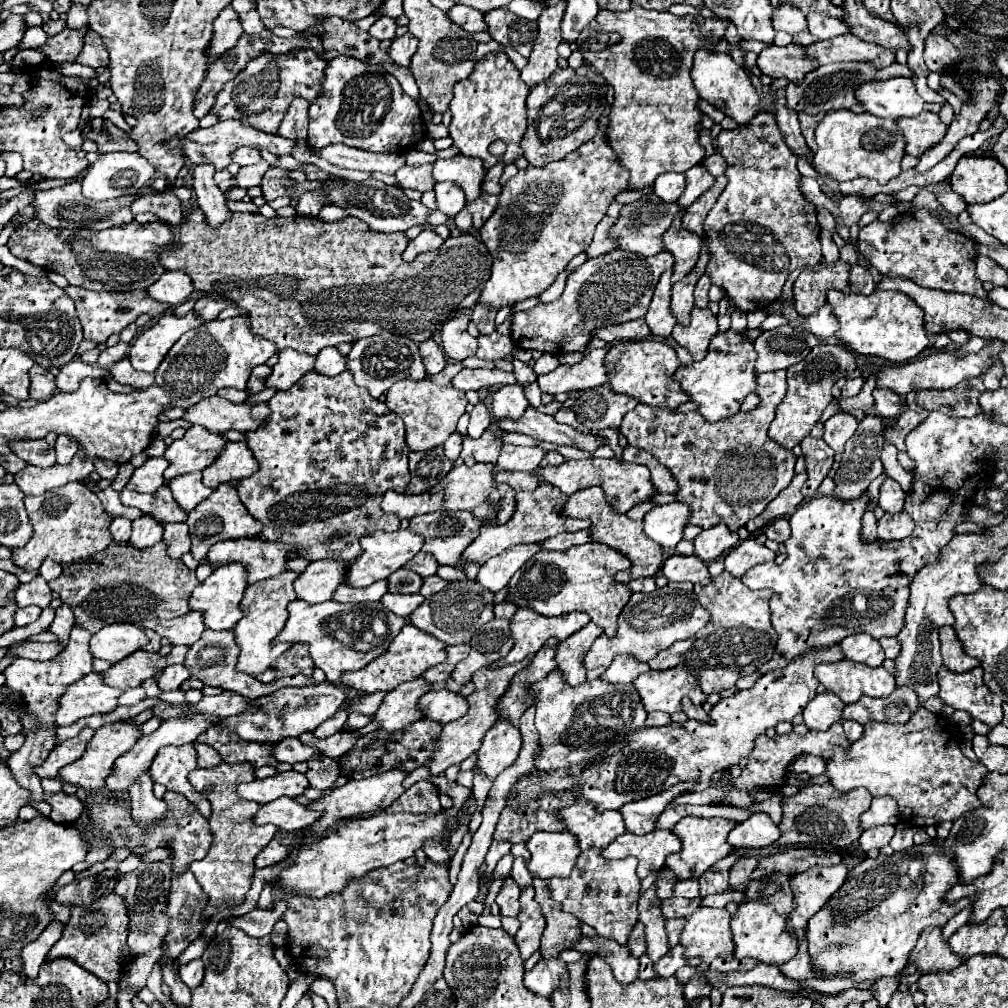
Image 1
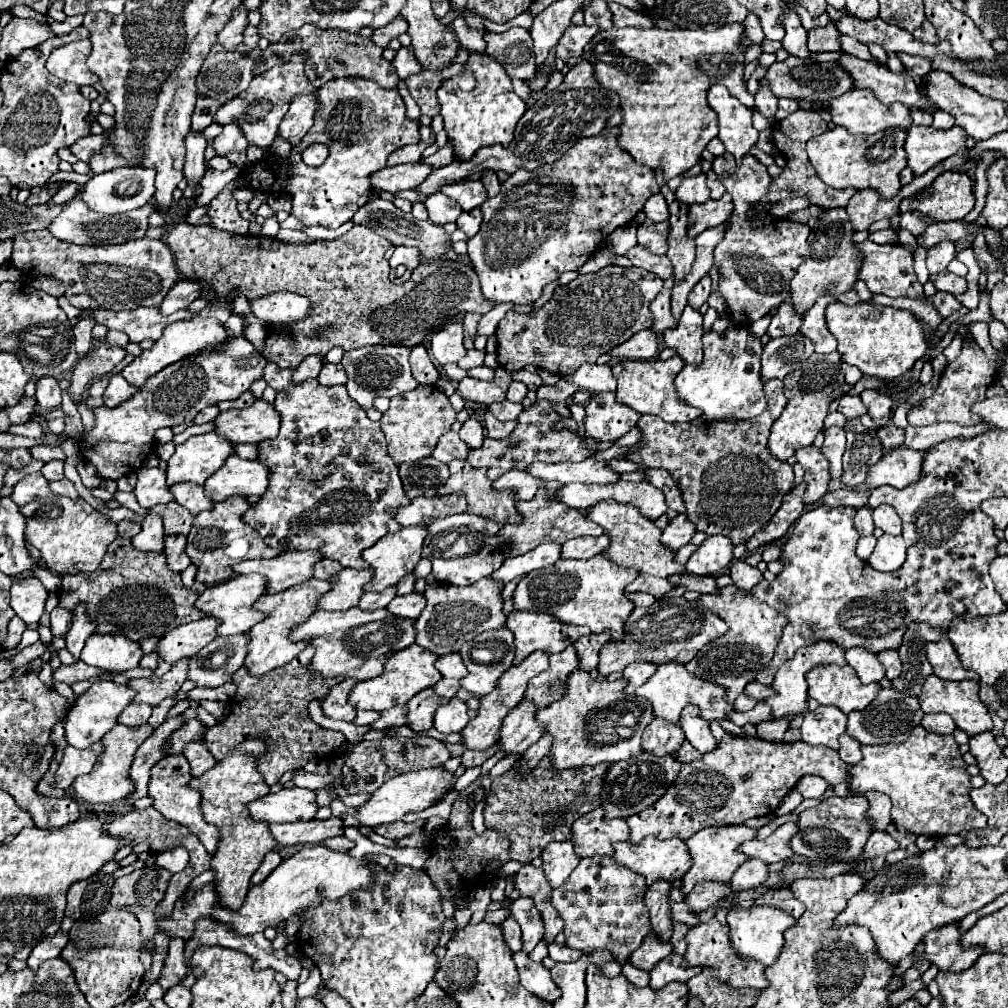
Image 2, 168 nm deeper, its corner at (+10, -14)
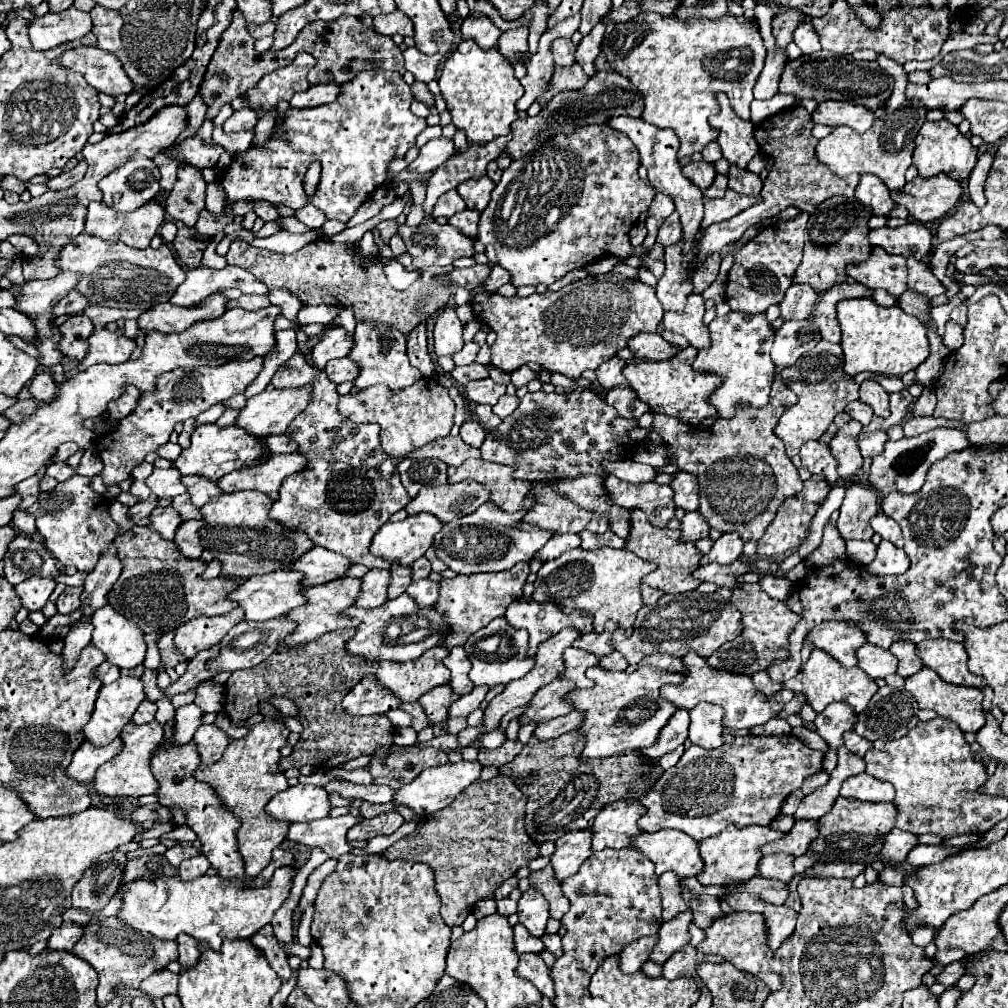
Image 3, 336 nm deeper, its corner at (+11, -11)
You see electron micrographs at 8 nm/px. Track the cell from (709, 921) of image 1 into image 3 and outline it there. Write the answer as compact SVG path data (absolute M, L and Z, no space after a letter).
M735 912L735 914L727 914L723 918L717 918L707 930L705 930L707 938L697 946L699 952L703 954L719 954L723 956L727 962L735 964L735 968L749 972L753 976L757 976L759 980L763 980L773 992L781 990L781 976L777 976L771 968L769 968L769 960L773 958L773 952L769 952L769 948L765 948L765 918L761 914L749 914L749 912Z

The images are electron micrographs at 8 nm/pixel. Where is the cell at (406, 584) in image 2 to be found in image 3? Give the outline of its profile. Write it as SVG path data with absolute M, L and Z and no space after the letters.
M425 556L419 558L419 560L415 560L415 564L411 568L413 568L413 580L427 578L431 574L431 562Z

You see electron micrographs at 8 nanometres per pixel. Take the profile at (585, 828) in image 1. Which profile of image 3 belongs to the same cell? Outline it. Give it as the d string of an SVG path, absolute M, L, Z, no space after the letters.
M617 800L607 804L593 824L593 850L621 850L631 846L633 836L641 834L637 820L643 814L645 806L639 800Z

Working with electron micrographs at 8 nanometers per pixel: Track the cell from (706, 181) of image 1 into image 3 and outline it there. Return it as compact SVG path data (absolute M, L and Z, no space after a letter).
M701 160L701 162L689 162L685 168L683 168L683 174L689 176L689 180L693 180L693 184L697 184L703 192L711 186L713 178L715 178L715 168L713 164Z

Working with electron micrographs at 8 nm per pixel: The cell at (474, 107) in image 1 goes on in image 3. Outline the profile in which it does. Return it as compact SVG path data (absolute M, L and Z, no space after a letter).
M463 40L443 64L439 88L447 102L447 110L453 116L453 124L467 134L469 144L485 144L511 132L509 126L517 118L515 102L523 96L523 86L515 78L513 66L497 48L483 50L475 40Z

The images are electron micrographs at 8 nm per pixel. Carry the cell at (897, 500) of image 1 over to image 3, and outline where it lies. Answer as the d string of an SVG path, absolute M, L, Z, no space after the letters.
M877 514L873 520L871 520L871 526L873 530L883 538L883 540L889 540L893 542L897 548L903 548L903 534L901 534L901 528L895 520L891 520L889 516L885 514Z

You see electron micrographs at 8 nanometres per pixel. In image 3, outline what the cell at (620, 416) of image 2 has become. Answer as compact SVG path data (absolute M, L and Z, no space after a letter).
M629 386L611 388L605 400L607 400L607 404L615 406L619 416L623 416L623 418L641 418L641 414L645 414L649 410L649 406L645 402L637 400L637 394Z

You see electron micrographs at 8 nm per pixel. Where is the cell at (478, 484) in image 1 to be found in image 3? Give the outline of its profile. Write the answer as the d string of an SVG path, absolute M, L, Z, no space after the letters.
M465 460L449 482L477 480L491 490L491 500L505 512L517 512L525 508L525 498L531 492L531 484L513 478L513 468L485 462L485 460Z

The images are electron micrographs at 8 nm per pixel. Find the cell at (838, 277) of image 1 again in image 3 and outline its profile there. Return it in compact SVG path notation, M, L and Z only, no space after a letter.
M833 196L819 204L815 212L809 216L809 240L805 242L803 262L797 268L793 282L809 284L817 292L825 292L831 286L845 282L845 266L853 260L867 260L871 256L871 244L867 238L867 220L871 216L873 212L869 212L869 208L865 208L863 204L857 204L855 198Z

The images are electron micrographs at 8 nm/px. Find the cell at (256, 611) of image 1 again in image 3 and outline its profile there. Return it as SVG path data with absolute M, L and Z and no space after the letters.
M339 578L339 580L333 580L333 582L327 582L327 584L321 584L321 586L311 586L305 590L305 596L307 596L307 604L305 606L299 606L295 610L291 610L287 616L291 620L295 620L299 626L293 634L289 634L281 646L297 646L297 644L305 644L305 642L311 642L319 636L323 636L325 632L331 632L331 630L339 630L339 628L357 628L359 620L353 620L353 618L347 618L343 616L343 612L355 604L357 600L357 594L361 592L361 578Z

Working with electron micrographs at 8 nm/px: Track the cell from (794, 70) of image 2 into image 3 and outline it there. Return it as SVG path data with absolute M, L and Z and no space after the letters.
M821 50L815 52L811 58L803 56L797 60L789 60L779 82L779 92L793 94L797 98L811 98L815 102L849 100L875 112L889 100L893 92L893 78L877 62L855 60L853 56L837 56L835 52Z

